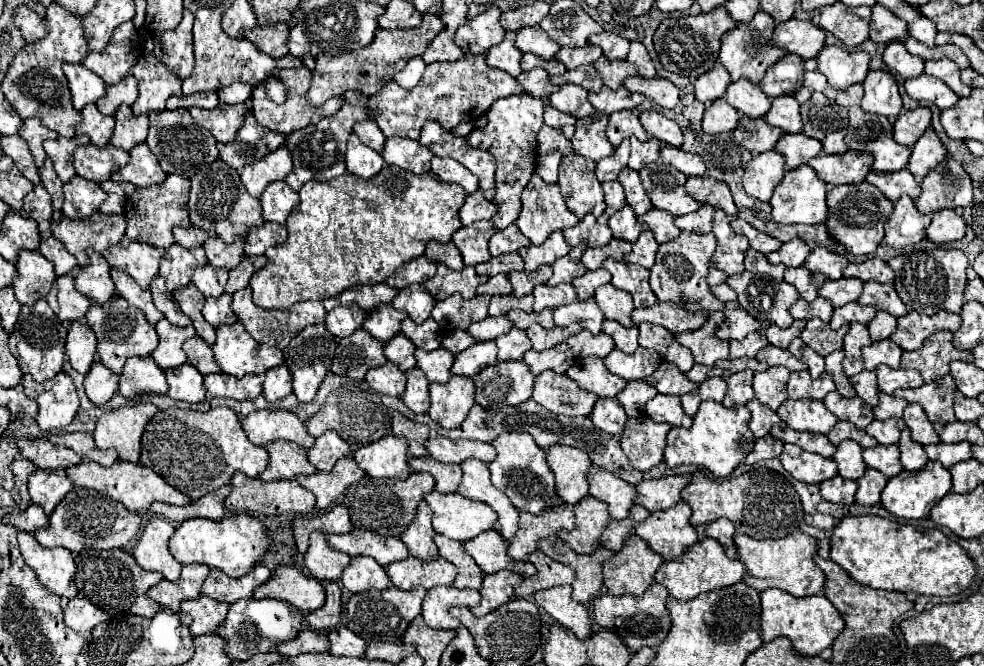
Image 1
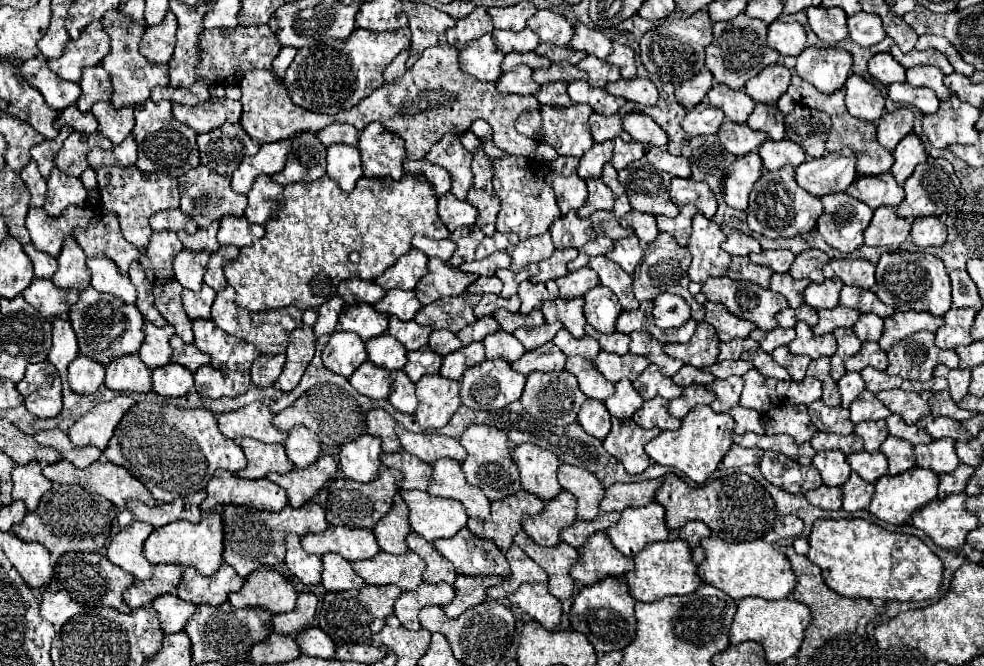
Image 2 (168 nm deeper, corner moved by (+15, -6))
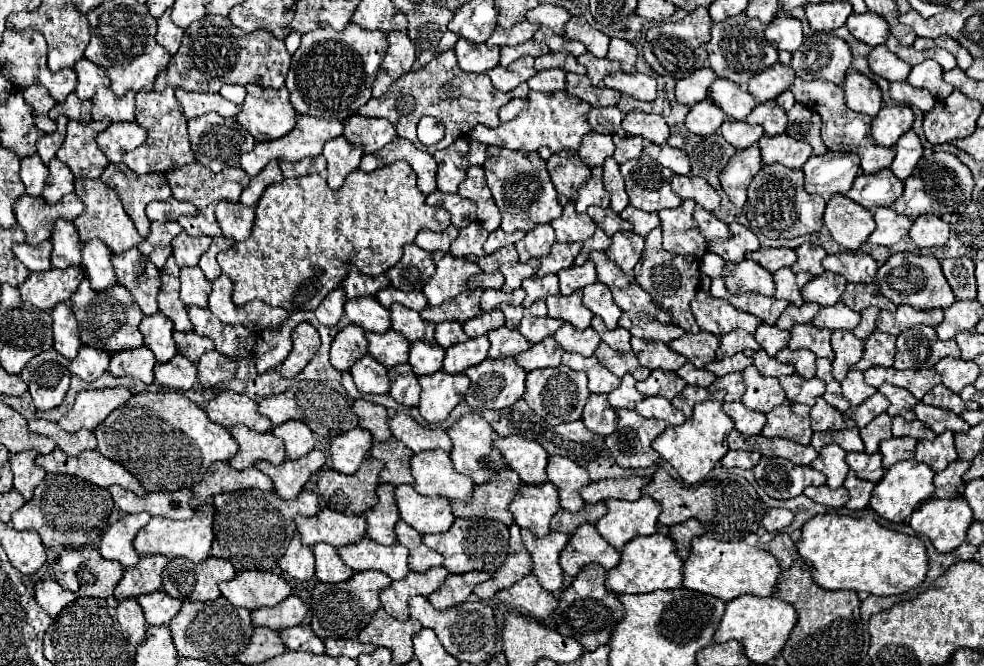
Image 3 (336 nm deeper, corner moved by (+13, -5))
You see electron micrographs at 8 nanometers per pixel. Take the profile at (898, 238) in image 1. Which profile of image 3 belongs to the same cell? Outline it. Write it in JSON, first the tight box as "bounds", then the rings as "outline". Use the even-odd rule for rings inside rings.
{"bounds":[869,208,911,246],"outline":[[[877,208],[873,218],[877,222],[877,228],[869,236],[871,244],[893,246],[911,230],[911,220],[907,216],[897,214],[893,208]]]}

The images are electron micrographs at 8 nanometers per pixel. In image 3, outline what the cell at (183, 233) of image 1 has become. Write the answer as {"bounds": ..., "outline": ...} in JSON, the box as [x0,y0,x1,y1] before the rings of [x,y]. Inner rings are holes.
{"bounds":[147,198,197,222],"outline":[[[169,198],[167,202],[151,202],[147,206],[149,220],[157,222],[175,222],[179,216],[195,216],[197,208],[189,202],[179,202],[175,198]]]}

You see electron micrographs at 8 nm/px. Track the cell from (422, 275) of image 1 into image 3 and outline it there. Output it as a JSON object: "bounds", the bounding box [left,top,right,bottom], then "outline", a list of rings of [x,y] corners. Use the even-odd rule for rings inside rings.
{"bounds":[385,244,435,292],"outline":[[[407,244],[403,258],[385,274],[397,290],[413,292],[421,290],[431,280],[431,276],[435,274],[435,264],[429,252],[415,244]]]}

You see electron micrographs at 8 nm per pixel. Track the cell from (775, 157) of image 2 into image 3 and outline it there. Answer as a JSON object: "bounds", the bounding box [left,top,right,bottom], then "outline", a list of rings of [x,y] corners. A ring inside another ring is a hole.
{"bounds":[759,136,813,168],"outline":[[[763,136],[759,140],[763,164],[783,164],[787,168],[801,168],[813,154],[811,146],[803,140],[781,136]]]}

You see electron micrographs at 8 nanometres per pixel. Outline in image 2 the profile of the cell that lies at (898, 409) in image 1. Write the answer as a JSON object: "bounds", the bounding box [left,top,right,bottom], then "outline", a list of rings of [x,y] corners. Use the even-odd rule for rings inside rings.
{"bounds":[849,391,889,423],"outline":[[[863,391],[859,395],[859,399],[849,407],[849,411],[851,411],[851,421],[853,423],[887,419],[887,415],[889,415],[887,407],[883,407],[883,403],[871,391]]]}

